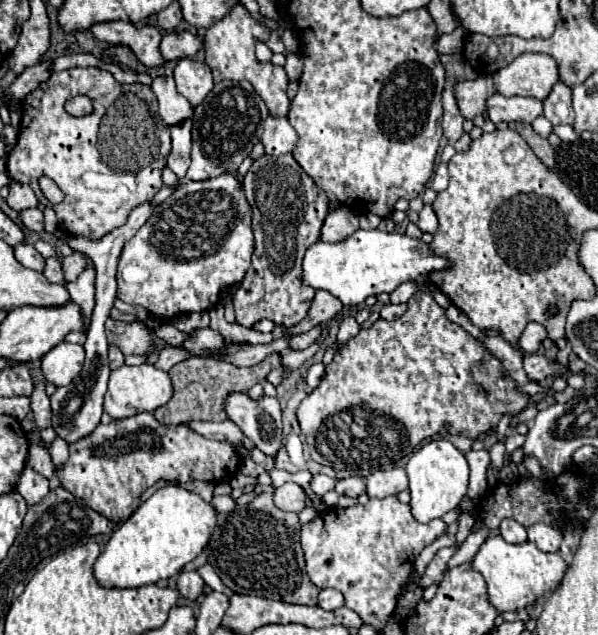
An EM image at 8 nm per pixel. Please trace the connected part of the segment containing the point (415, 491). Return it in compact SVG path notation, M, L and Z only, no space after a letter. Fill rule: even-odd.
M436 439L424 443L406 463L406 473L410 479L410 509L418 523L430 523L454 509L468 491L468 463L466 457L446 439Z

